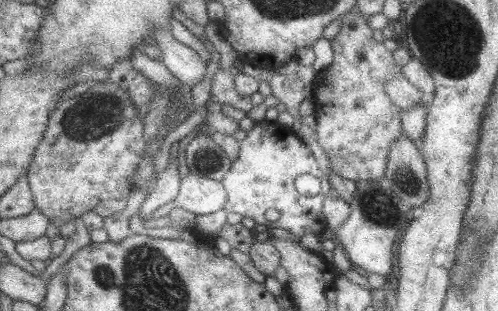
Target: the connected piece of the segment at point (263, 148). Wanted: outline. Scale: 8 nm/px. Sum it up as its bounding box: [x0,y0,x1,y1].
[221,119,332,238]

